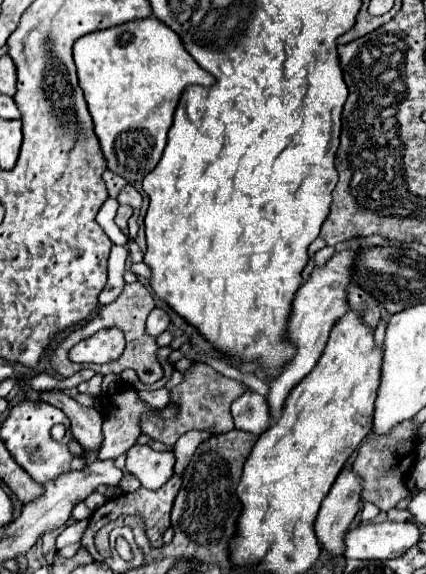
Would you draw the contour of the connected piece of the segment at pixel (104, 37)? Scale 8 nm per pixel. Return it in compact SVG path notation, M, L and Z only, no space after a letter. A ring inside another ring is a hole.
M156 17L130 21L126 25L118 25L106 31L96 31L80 37L74 43L74 61L78 67L80 87L84 91L84 99L94 121L94 133L100 141L106 165L110 171L122 175L130 183L142 181L158 165L162 151L166 147L166 133L172 125L174 109L184 89L190 85L208 87L216 83L216 79L208 71L204 71L194 61L194 57L184 49L180 37L172 33L168 27L164 27Z

